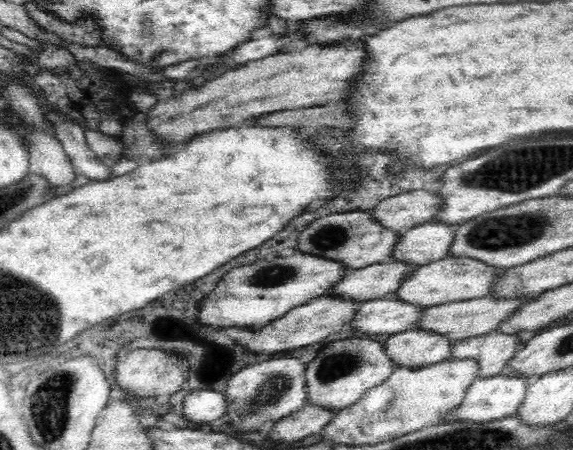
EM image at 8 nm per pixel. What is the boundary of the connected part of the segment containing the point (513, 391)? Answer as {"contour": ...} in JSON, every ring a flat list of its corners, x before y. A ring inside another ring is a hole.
{"contour":[[505,371,500,375,494,375,494,377,478,378,468,386,462,403,450,410,443,417,442,422,469,421,470,423,488,423,488,421,498,421,498,419,515,415,526,395,529,379,530,377,518,375,513,371]]}

